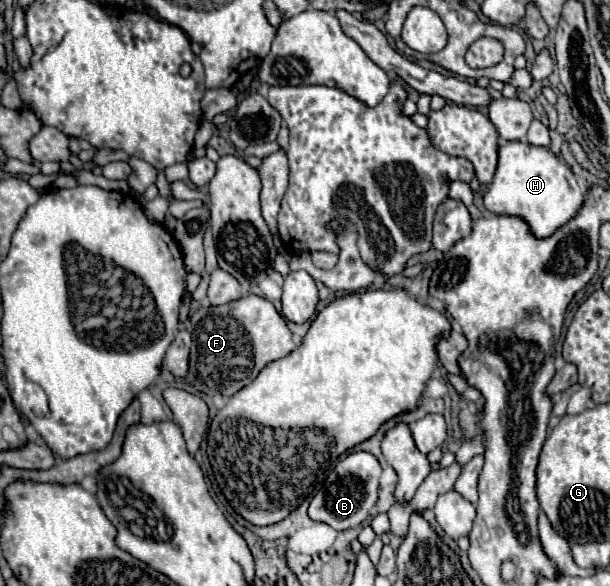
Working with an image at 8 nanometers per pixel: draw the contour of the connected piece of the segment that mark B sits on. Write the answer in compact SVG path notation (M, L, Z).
M351 452L341 462L337 462L333 474L325 480L325 486L313 496L309 504L309 518L315 522L325 522L335 530L347 530L359 526L371 516L371 508L377 502L381 466L377 458L369 452Z

